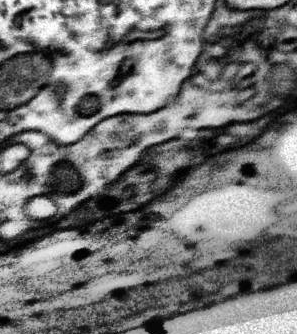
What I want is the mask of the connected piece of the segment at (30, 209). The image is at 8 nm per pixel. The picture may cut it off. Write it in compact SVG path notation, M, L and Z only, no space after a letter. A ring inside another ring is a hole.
M47 195L33 197L25 205L25 213L31 219L49 219L55 215L55 211L57 211L57 205Z

